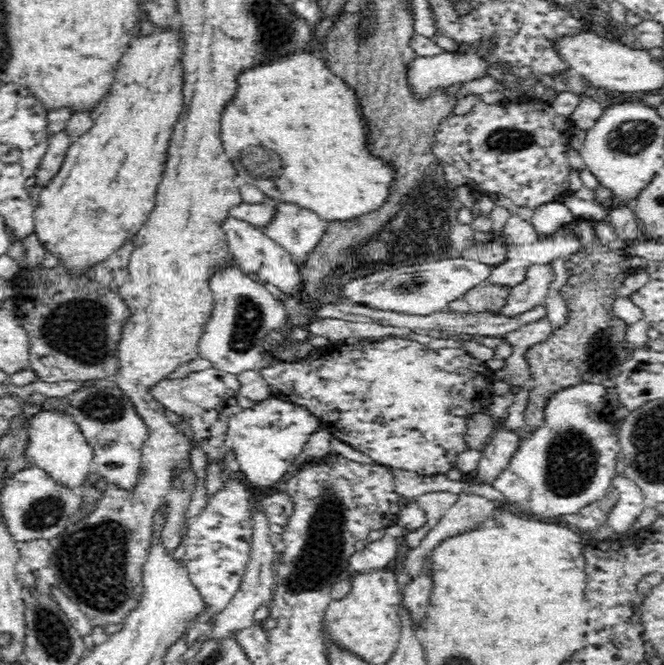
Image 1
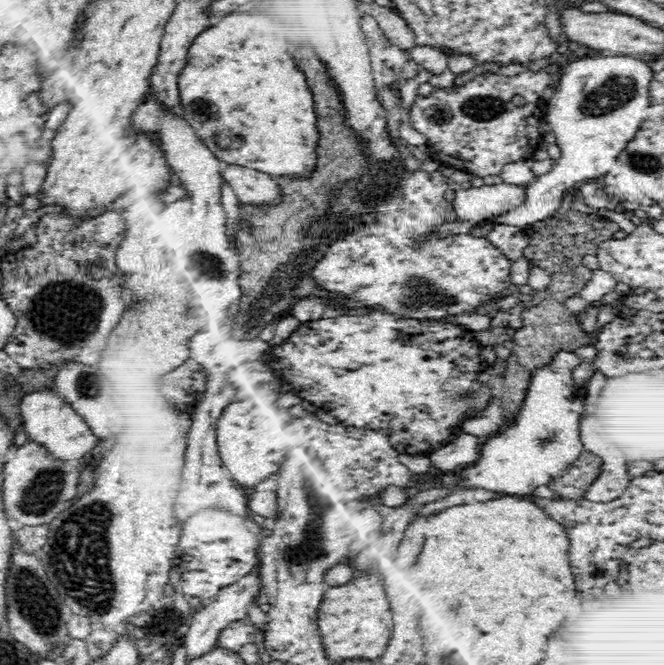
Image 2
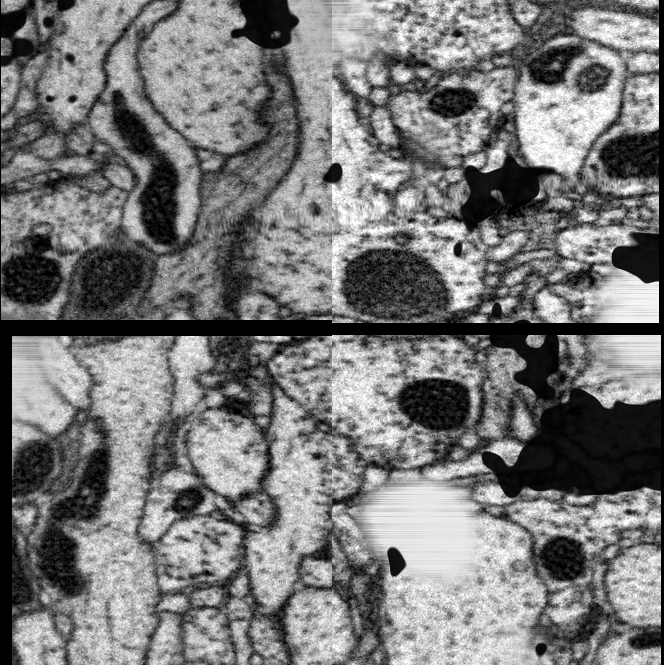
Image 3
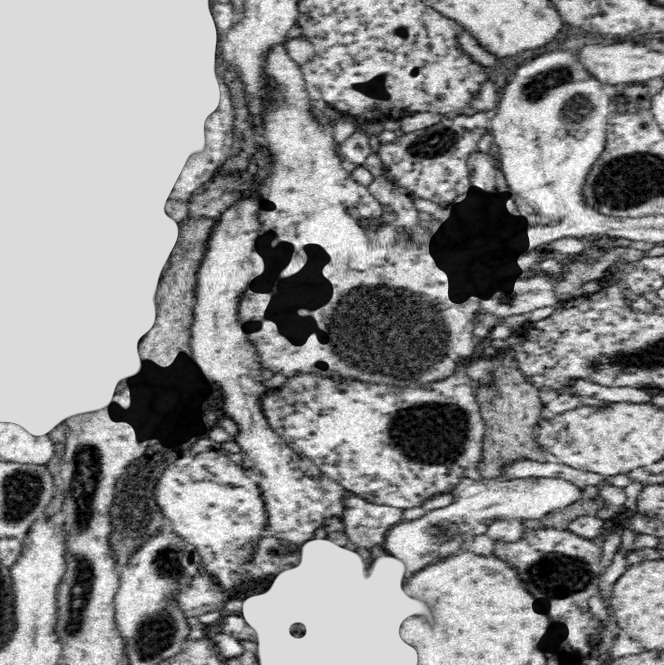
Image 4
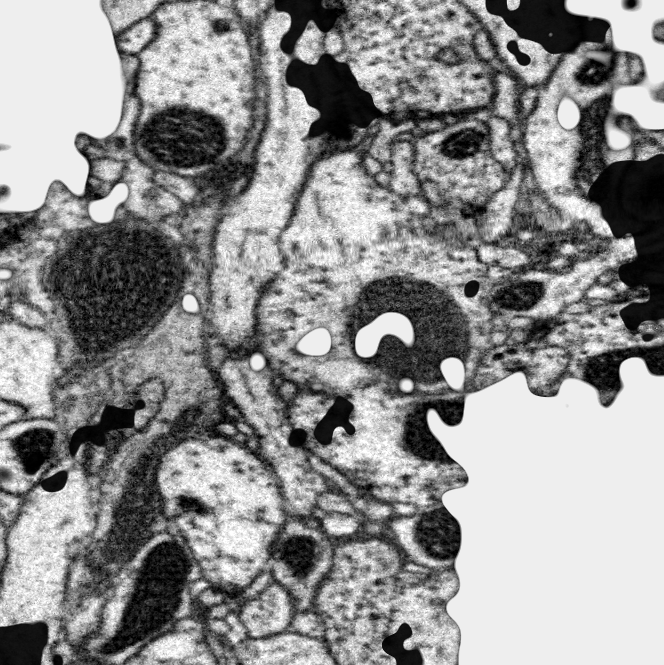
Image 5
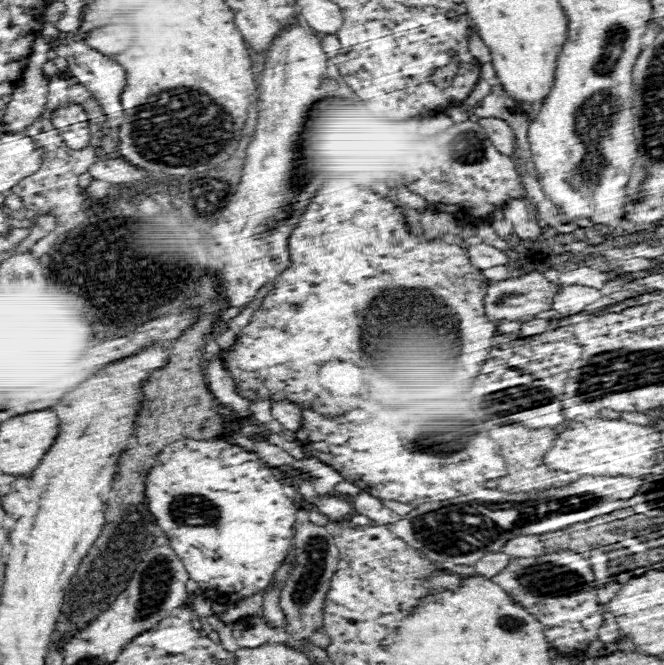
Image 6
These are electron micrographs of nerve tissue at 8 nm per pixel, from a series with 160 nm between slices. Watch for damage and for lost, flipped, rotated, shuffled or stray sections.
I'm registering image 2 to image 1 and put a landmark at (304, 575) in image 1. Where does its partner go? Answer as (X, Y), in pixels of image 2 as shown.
(295, 562)

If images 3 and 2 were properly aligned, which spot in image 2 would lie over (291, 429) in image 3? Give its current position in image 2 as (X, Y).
(304, 423)

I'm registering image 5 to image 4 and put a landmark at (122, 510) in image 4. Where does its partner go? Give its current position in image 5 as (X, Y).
(128, 489)

